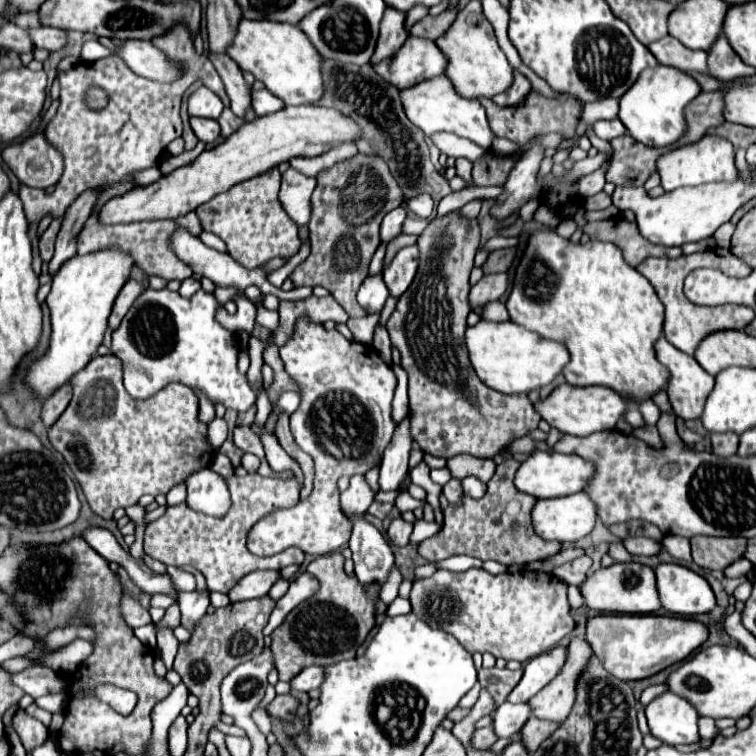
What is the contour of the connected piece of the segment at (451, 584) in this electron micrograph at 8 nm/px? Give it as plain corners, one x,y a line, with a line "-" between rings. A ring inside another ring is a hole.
439,569
435,575
417,579
411,589
411,611
417,619
425,621
431,629
443,629
453,635
469,653
491,653
495,657
503,657
505,661
529,661
553,647
569,635
575,627
571,609
567,603
567,583
557,579
551,573
543,571
519,571
519,573
503,573
491,575
485,569
469,569
465,573
455,573
447,569

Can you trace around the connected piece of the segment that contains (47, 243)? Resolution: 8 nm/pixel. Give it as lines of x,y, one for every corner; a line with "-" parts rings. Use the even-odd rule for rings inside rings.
57,217
55,221
51,221
51,225
47,227
47,231
41,235
39,239
39,249
41,249
41,259
43,263
47,263
53,257
53,249
55,249
55,237
59,233
61,227
61,219

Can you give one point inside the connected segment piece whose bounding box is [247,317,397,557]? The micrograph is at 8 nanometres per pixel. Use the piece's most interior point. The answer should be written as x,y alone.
344,422

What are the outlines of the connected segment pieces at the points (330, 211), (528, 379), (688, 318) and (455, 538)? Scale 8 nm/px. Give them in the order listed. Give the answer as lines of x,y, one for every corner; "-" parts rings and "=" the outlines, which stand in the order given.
357,153
355,157
335,163
333,167
321,171
317,175
317,187
311,195
311,221
309,221
309,237
311,237
311,253
309,257
295,267
295,271
289,275
289,279
299,285
325,287
349,313
349,317
367,317
369,313
357,303
357,289
367,277
369,261
379,247
379,225
383,217
399,207
403,203
403,193
399,191
399,185
395,183
393,175
387,169
387,163
379,155
363,155
=
481,319
475,327
467,329
465,345
469,349
469,361
471,361
477,377
487,387
491,387
491,389
495,389
499,393
529,393
531,389
539,389
539,387
551,383
555,379
555,375
561,373
563,365
569,361
569,353
561,343
547,341
547,339
535,335
533,331
527,331
525,327
521,327
521,325
513,323
513,321
495,323
495,321
=
707,249
701,253
693,253
693,255
681,255
677,259
667,259
667,257
649,257
643,259
635,269
639,273
643,273
649,283
655,287
657,297
661,299
661,303
665,305
665,337
671,345
675,345
677,349
681,349
683,353
693,355
697,345
701,343
703,337
707,337
713,331
721,331
721,329
743,329
747,323
751,323
755,319
755,313
751,307
745,305
737,305
737,303
727,303
721,307
701,307
691,303
685,293
683,293
683,279
699,267
713,267
719,269
723,273
751,273
751,267
747,267
747,263
743,263
741,259
733,257
729,249
=
505,459
501,465
497,465
493,479
487,483
487,493
479,501
465,497
463,505
447,507
443,511
443,529
419,543
419,555
431,563
453,555
471,555
481,561
493,559
505,565
527,565
549,555
557,555
561,551
561,543
539,539
531,527
531,509
535,505
535,497
523,495
515,489
513,479
517,467
519,461

